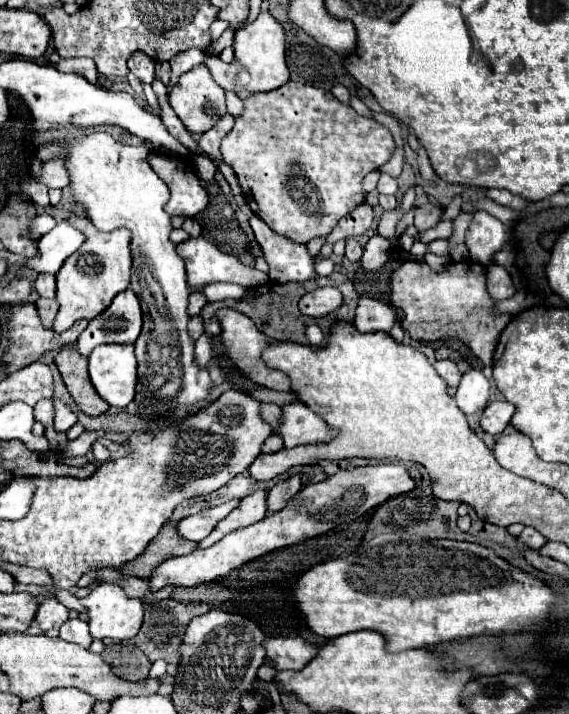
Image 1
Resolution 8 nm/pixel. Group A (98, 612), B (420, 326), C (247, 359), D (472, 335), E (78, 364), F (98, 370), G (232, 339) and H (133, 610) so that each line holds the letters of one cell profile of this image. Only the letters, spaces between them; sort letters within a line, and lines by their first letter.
A H
B D
C G
E
F

